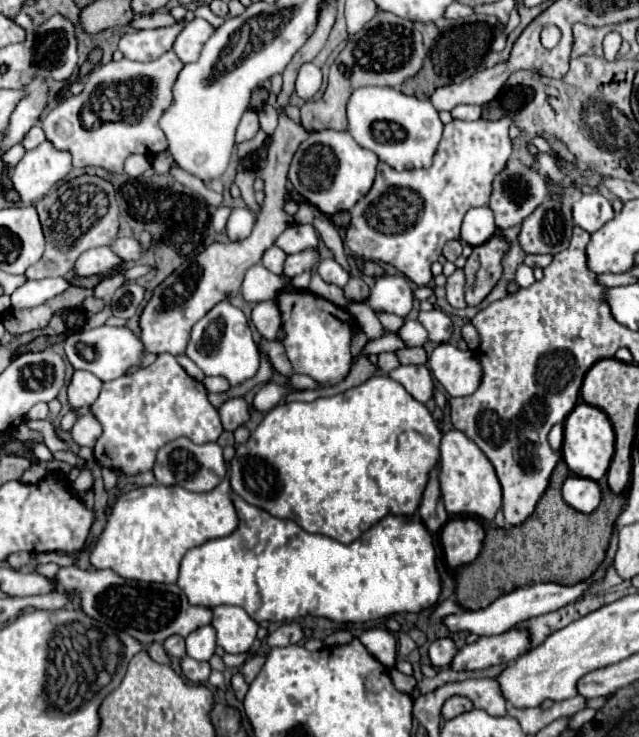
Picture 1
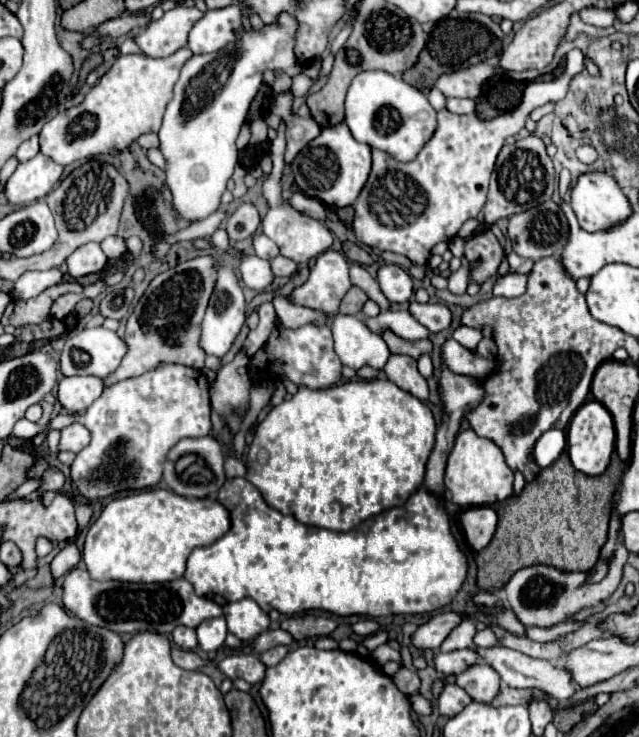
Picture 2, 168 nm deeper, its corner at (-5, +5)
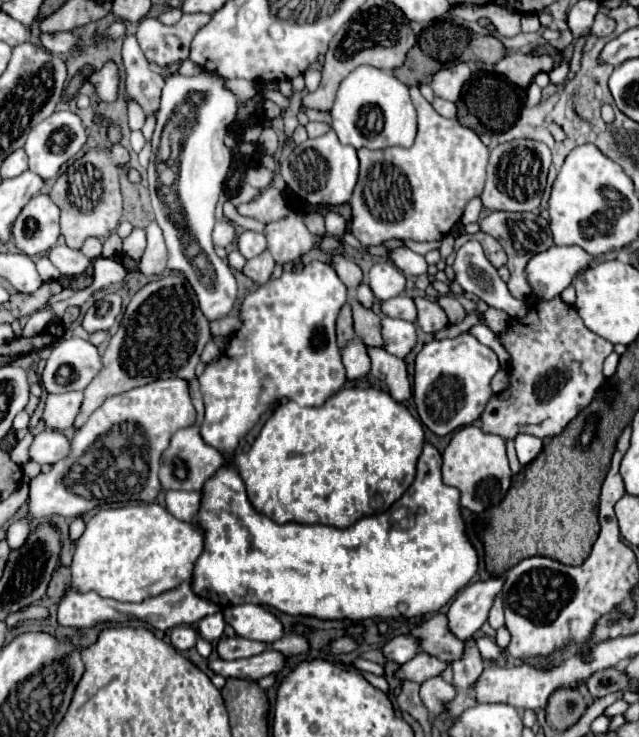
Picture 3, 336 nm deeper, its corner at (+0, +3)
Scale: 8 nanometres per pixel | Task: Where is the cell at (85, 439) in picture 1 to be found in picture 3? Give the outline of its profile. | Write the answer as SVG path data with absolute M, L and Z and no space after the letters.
M44 430L34 436L30 446L30 460L38 464L54 464L70 452L70 440L56 430Z

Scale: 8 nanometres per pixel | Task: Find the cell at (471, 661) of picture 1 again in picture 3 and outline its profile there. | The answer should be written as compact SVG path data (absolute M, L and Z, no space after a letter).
M418 652L412 660L408 660L406 664L402 664L394 676L398 680L410 680L410 682L424 682L426 678L438 676L442 674L442 670L446 668L446 662L438 662L438 658L430 658L430 654L422 654Z

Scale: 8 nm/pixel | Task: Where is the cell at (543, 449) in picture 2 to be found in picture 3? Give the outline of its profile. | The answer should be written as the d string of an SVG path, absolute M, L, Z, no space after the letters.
M518 434L516 436L516 454L522 466L526 466L528 462L532 462L542 450L542 440L530 434Z

